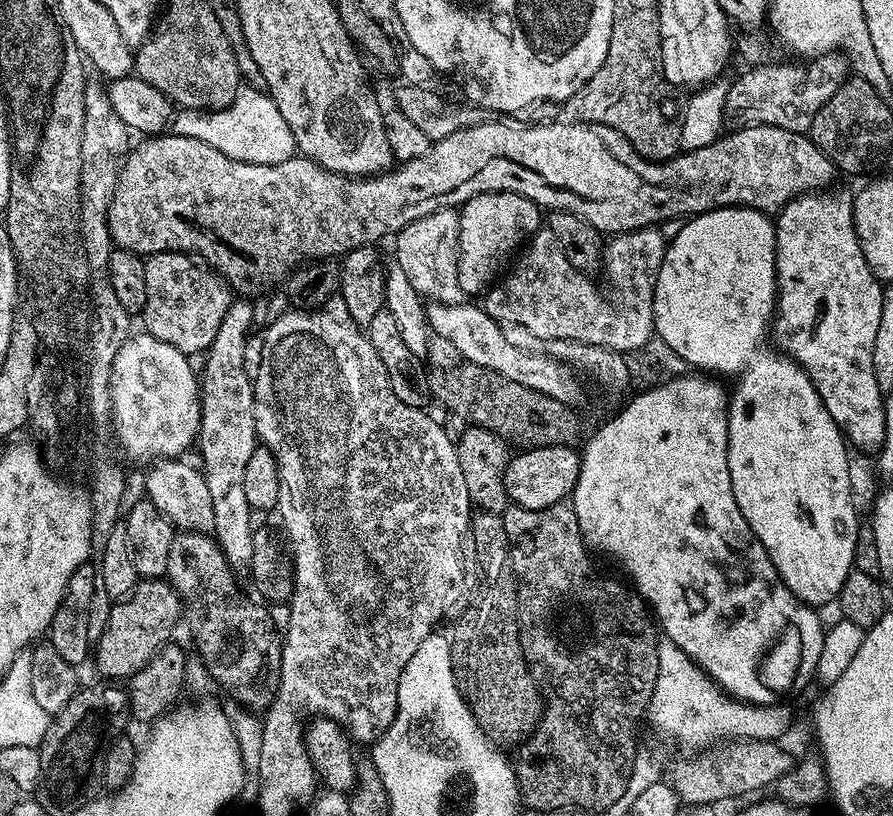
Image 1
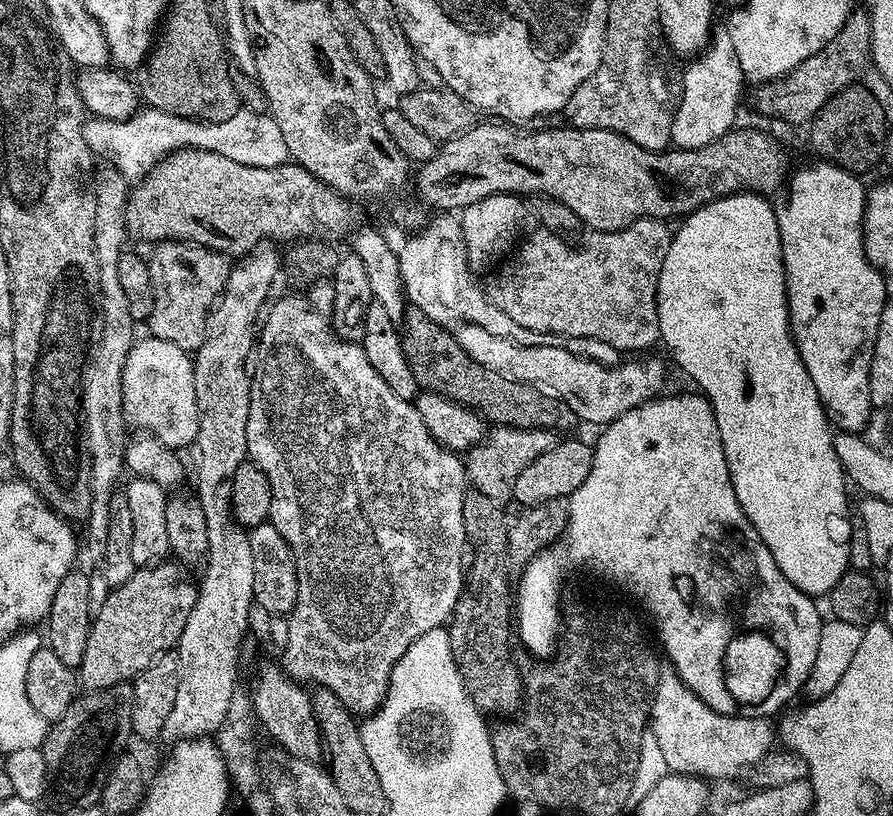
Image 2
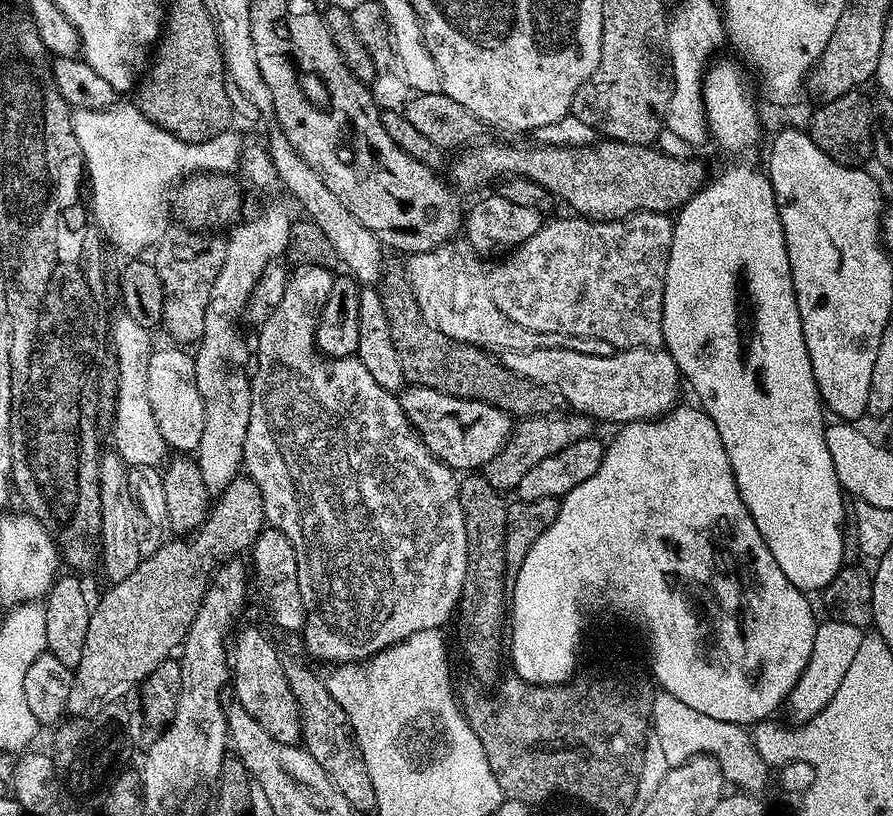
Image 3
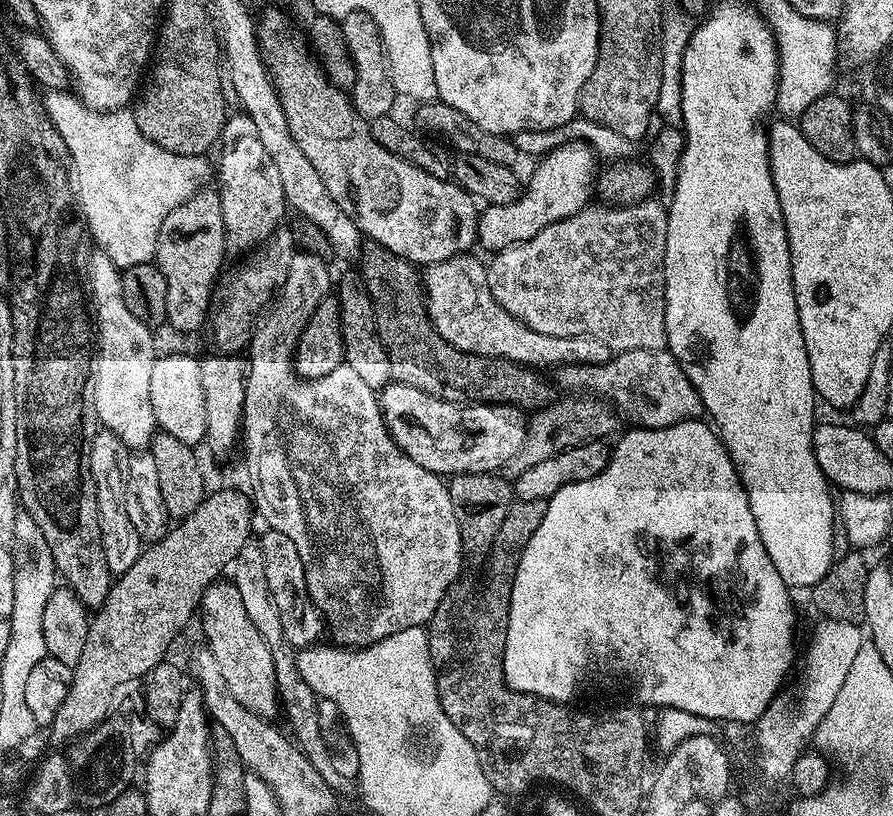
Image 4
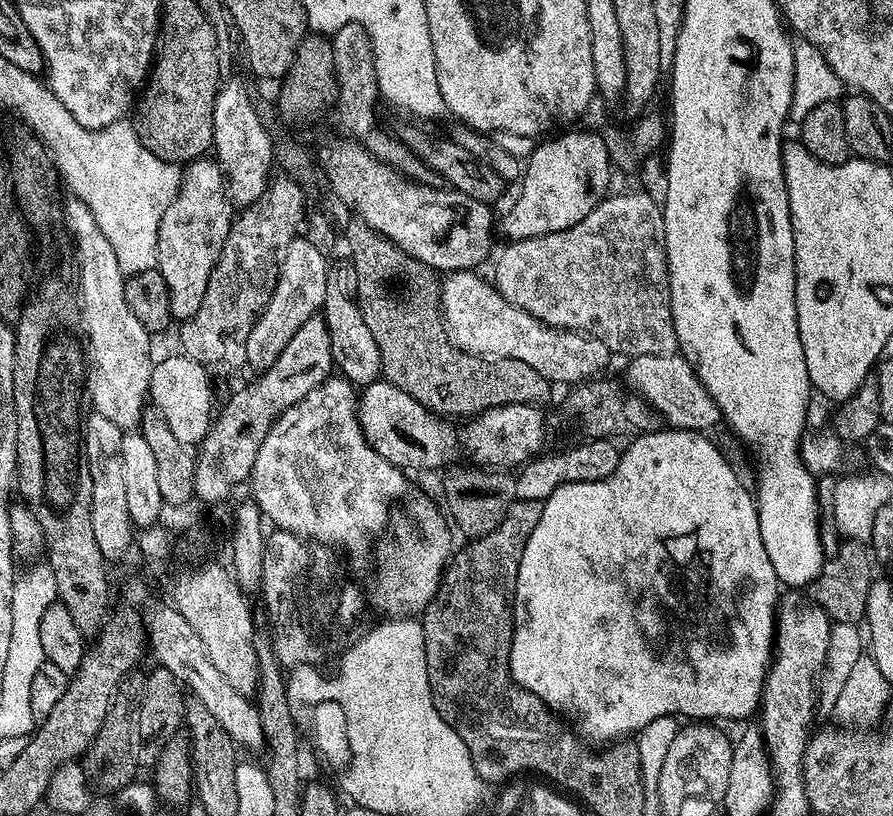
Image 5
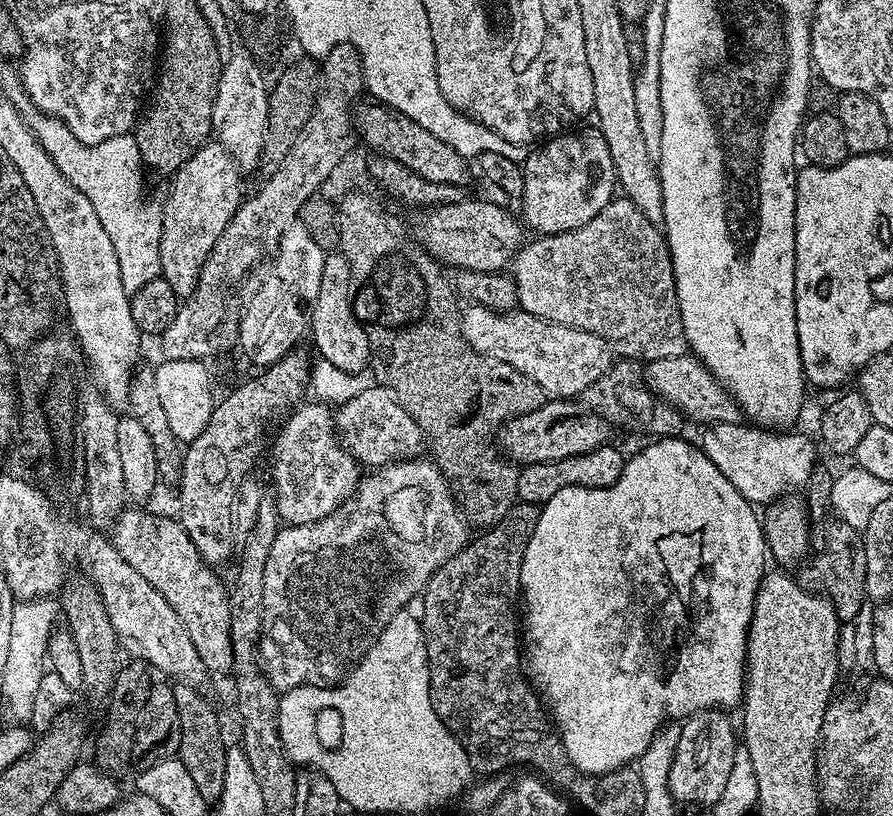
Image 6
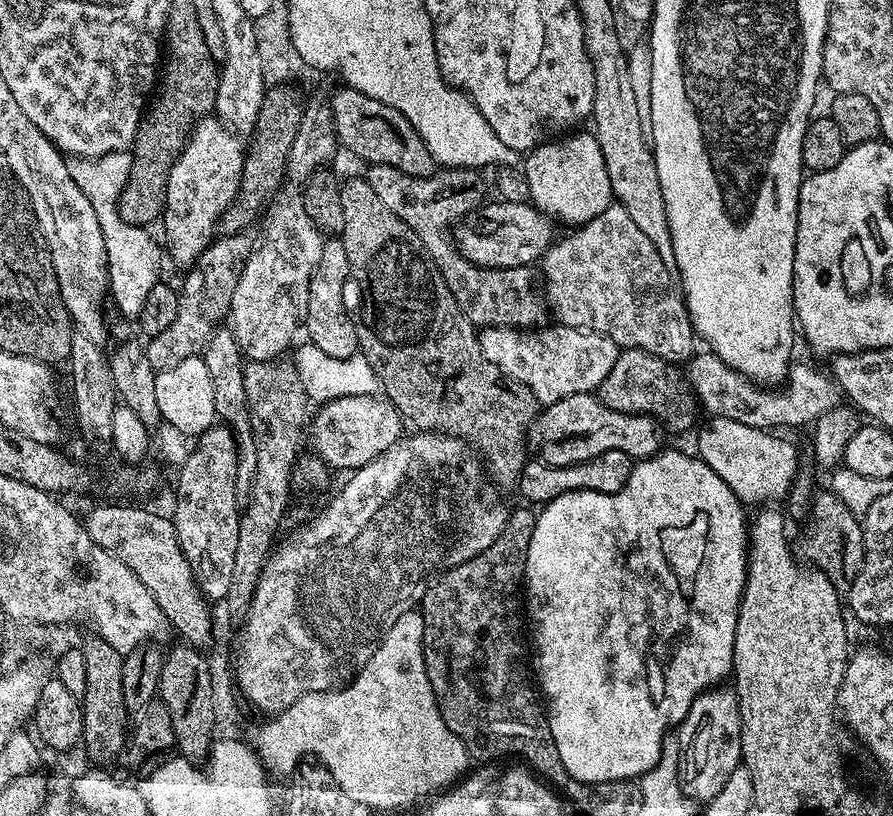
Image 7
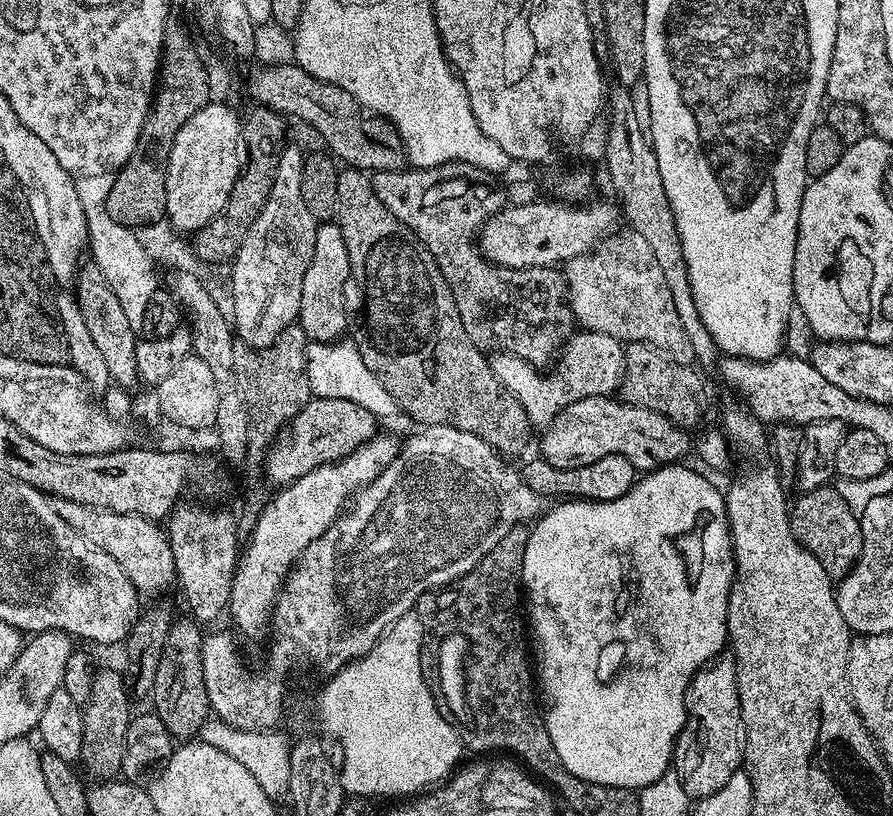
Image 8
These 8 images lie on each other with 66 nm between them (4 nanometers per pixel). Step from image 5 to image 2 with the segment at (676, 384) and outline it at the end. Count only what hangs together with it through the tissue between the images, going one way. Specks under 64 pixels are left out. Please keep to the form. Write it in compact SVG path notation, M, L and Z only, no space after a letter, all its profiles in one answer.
M473 324L459 325L454 335L462 350L466 350L474 362L511 380L531 384L538 394L546 394L546 398L566 402L566 406L574 410L577 421L583 423L585 420L588 424L607 426L646 401L657 399L665 391L664 364L660 360L632 358L629 364L600 364L586 356L570 354L570 350L562 346L522 346Z

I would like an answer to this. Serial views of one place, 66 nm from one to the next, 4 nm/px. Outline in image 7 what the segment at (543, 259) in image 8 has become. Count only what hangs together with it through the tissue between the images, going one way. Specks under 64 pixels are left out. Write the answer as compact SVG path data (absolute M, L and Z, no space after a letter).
M501 198L496 202L485 202L476 209L476 224L464 222L455 229L457 248L467 260L483 268L522 268L535 265L554 242L553 221L533 208L531 203L519 204Z

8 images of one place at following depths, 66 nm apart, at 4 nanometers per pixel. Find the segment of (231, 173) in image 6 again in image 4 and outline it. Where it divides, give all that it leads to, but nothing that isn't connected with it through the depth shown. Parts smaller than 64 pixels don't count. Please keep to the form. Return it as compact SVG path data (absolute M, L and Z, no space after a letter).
M197 191L195 196L166 214L166 222L162 222L160 238L156 242L154 263L162 270L162 278L166 278L167 323L173 324L178 331L196 332L203 324L205 327L214 304L214 289L221 279L224 252L226 237L219 191Z

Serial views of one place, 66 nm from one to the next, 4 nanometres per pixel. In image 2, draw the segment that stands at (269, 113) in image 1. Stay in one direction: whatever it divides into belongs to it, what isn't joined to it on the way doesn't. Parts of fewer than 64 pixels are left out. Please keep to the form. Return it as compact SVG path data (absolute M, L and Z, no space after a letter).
M145 107L137 110L129 120L89 119L84 125L84 137L88 148L97 157L108 155L112 164L131 182L139 182L147 176L158 161L170 156L180 148L201 148L234 158L242 166L273 168L289 163L286 138L278 130L278 122L268 113L241 110L226 122L210 124L203 120L190 120L186 116L175 116L157 108Z

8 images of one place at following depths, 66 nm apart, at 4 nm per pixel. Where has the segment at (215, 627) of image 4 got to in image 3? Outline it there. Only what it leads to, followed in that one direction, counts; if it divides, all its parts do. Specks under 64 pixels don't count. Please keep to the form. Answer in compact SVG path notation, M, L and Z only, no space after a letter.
M244 628L239 632L240 629L235 633L230 644L230 688L231 691L236 691L235 703L240 704L242 710L246 710L246 714L250 714L250 718L254 718L254 722L258 722L258 726L262 726L262 730L270 734L270 738L283 744L299 745L301 743L300 711L298 702L290 690L290 682L286 682L286 670L282 670L281 651L256 628Z

